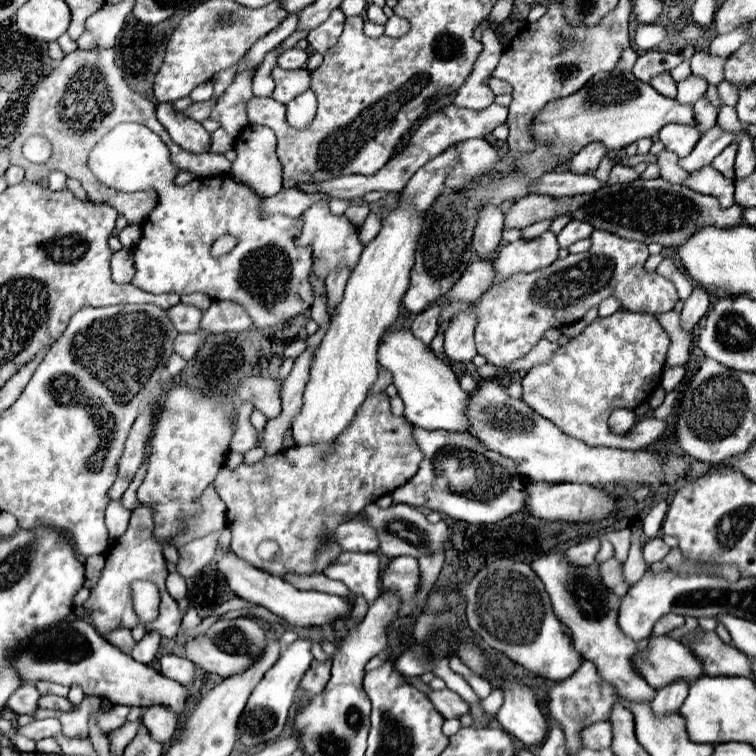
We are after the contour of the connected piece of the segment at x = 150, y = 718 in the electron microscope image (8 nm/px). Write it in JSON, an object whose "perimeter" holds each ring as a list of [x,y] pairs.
{"perimeter":[[[154,706],[146,710],[144,724],[154,740],[166,744],[176,732],[176,714],[166,706]]]}

